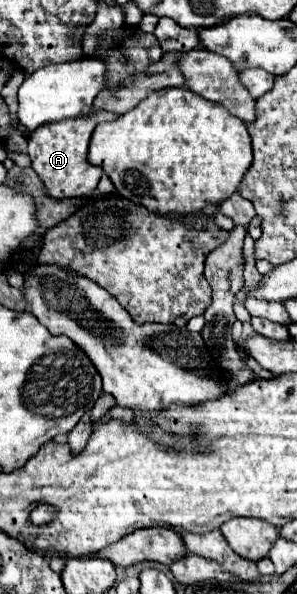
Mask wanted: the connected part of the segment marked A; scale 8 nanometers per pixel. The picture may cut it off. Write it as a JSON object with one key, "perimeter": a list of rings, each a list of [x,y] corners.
{"perimeter":[[[95,111],[91,115],[67,119],[67,121],[55,121],[37,127],[29,135],[29,157],[31,157],[31,167],[35,173],[41,177],[41,181],[47,187],[47,195],[55,199],[63,197],[89,197],[97,189],[97,183],[103,175],[103,169],[97,165],[91,165],[87,161],[87,151],[89,151],[89,141],[95,131],[95,125],[101,121],[111,121],[115,119],[113,113],[109,111]]]}

